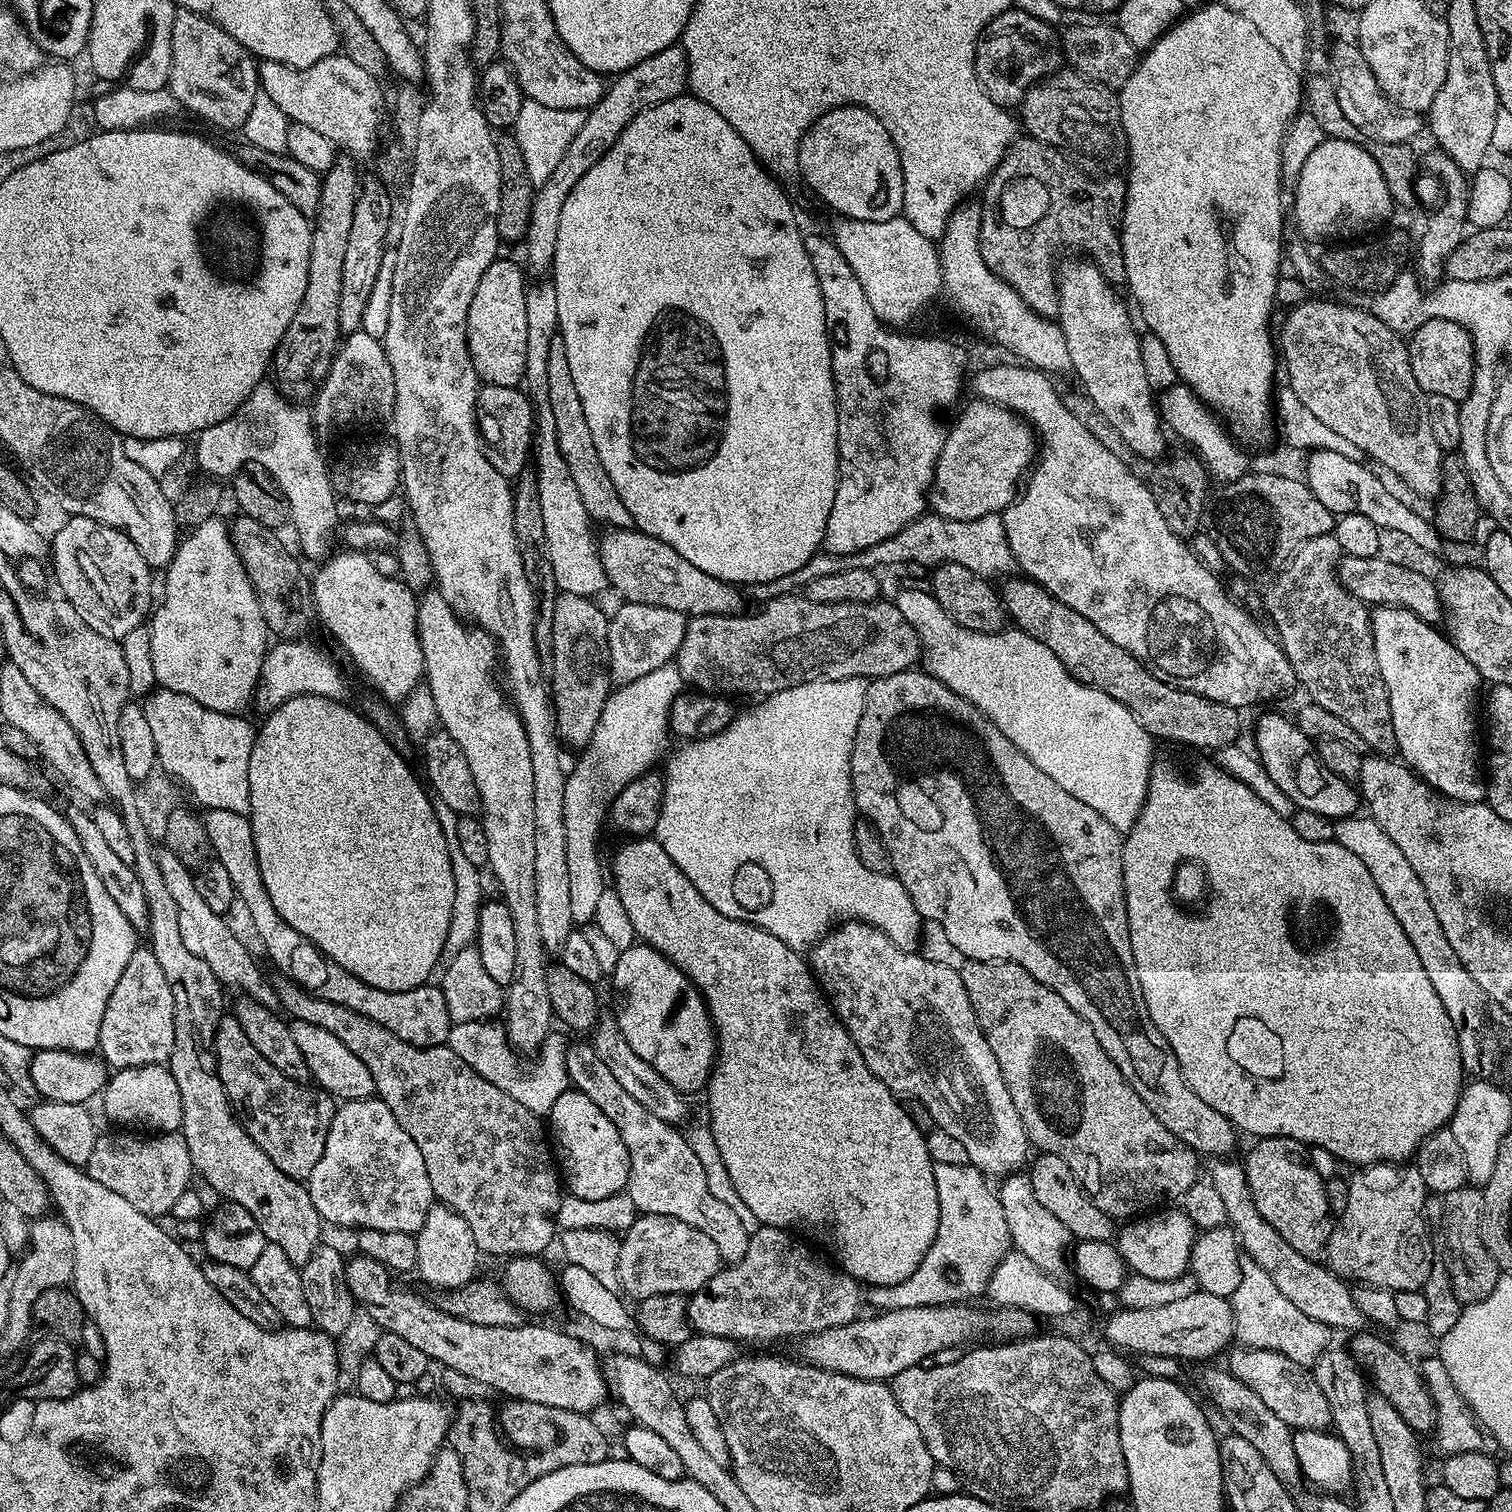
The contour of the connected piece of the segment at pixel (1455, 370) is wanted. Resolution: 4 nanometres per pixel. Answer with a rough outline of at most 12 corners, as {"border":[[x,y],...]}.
{"border":[[1430,318],[1407,338],[1414,382],[1461,401],[1475,372],[1472,337]]}

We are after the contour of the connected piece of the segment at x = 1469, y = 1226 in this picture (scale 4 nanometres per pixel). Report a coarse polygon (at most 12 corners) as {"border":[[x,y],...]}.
{"border":[[1443,1193],[1446,1280],[1461,1305],[1494,1290],[1484,1193]]}

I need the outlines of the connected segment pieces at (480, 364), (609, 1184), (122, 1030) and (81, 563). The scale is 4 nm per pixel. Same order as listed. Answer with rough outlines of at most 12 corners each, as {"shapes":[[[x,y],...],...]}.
{"shapes":[[[495,259],[465,338],[484,384],[520,388],[528,368],[526,272]],[[583,1090],[546,1120],[571,1195],[627,1189],[630,1154]],[[138,946],[102,1014],[109,1069],[167,1065],[174,994]],[[69,515],[63,599],[102,630],[149,619],[154,569],[126,532]]]}

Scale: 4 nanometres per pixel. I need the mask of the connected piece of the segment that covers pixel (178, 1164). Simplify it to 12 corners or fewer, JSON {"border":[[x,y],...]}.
{"border":[[179,1131],[101,1133],[84,1170],[160,1218],[194,1171]]}

